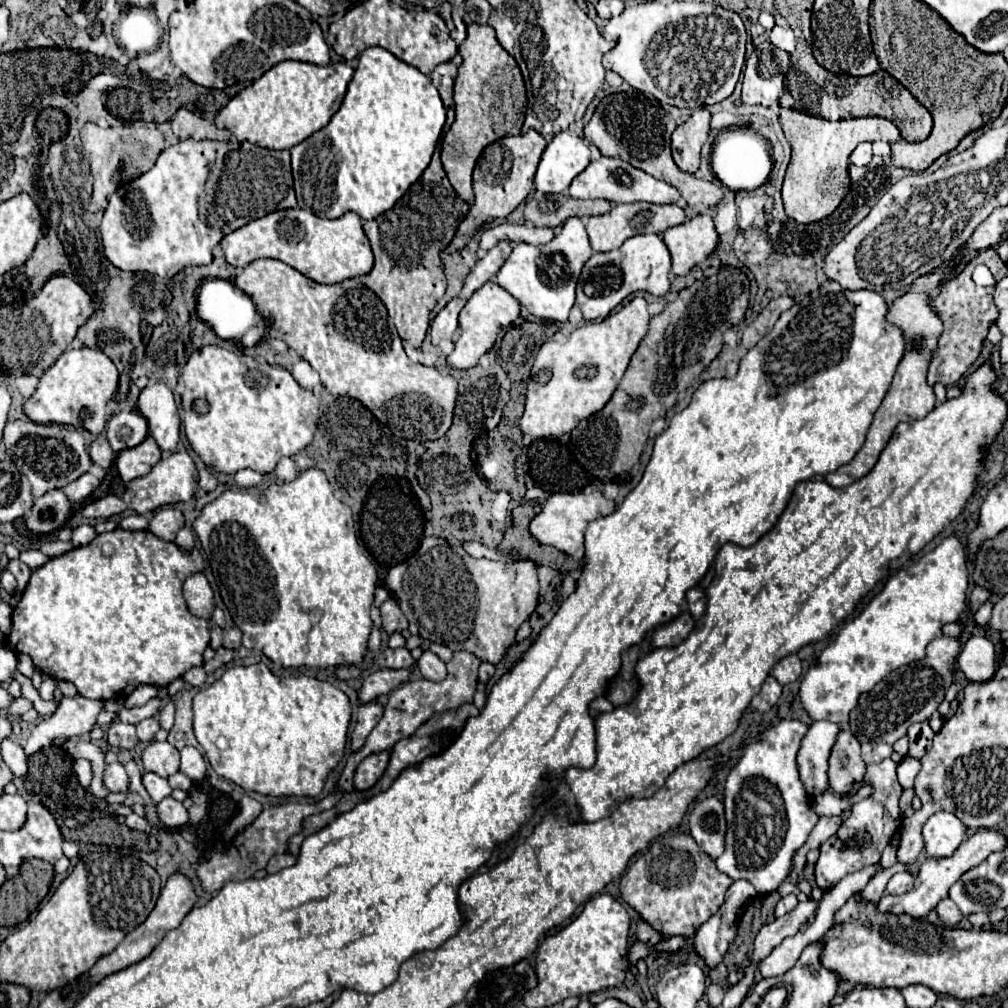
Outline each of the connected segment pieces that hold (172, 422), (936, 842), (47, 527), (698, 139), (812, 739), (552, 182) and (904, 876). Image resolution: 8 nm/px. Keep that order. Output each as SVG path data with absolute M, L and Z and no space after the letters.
M165 383L147 385L139 395L139 413L149 423L149 435L163 451L173 451L179 441L179 413L173 393Z
M937 811L923 825L925 851L931 857L949 857L965 839L963 823L949 811Z
M57 489L33 501L31 513L27 517L27 529L33 533L49 533L65 525L71 511L71 501Z
M701 107L691 113L691 117L679 125L671 135L673 161L685 173L695 173L699 169L699 151L707 141L711 113Z
M813 721L807 735L801 741L797 751L797 767L799 779L809 797L823 793L829 787L827 767L829 767L829 753L835 745L839 733L839 725L831 721Z
M561 131L541 155L535 173L535 189L541 193L563 193L587 165L589 147L583 143L583 139Z
M903 871L903 873L895 873L889 883L887 883L887 893L889 895L903 895L907 893L911 887L913 887L913 875L909 871Z

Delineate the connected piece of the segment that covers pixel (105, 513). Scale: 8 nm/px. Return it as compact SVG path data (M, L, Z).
M107 495L95 503L89 503L85 509L83 509L83 517L111 517L111 515L119 515L127 509L127 505L115 497L115 495Z

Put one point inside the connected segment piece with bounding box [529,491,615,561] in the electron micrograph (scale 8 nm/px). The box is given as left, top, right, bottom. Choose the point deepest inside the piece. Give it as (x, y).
(563, 518)

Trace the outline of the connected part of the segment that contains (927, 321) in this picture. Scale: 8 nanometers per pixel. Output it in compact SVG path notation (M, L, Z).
M953 259L949 267L935 269L929 275L921 275L921 279L915 279L907 287L907 291L903 295L899 295L897 299L893 299L893 303L889 305L887 319L889 319L889 323L893 323L895 327L899 327L903 331L905 341L907 341L907 351L905 351L905 355L903 355L903 359L901 359L901 363L897 367L897 373L895 373L893 383L889 387L889 395L885 395L883 405L875 413L875 419L873 419L871 429L867 433L865 445L857 451L857 455L847 465L841 465L837 471L825 475L825 481L829 485L833 485L833 487L847 487L847 485L855 483L857 479L865 477L873 469L873 465L877 463L877 459L879 459L881 451L885 449L887 441L891 439L897 423L911 421L911 419L921 419L921 417L925 417L935 407L935 393L933 393L931 385L927 383L925 375L927 375L927 367L931 363L933 351L937 349L937 339L941 337L943 323L941 323L939 315L933 311L931 301L933 301L933 297L937 297L937 291L941 289L941 283L945 281L945 277L959 263L961 263L961 259Z

